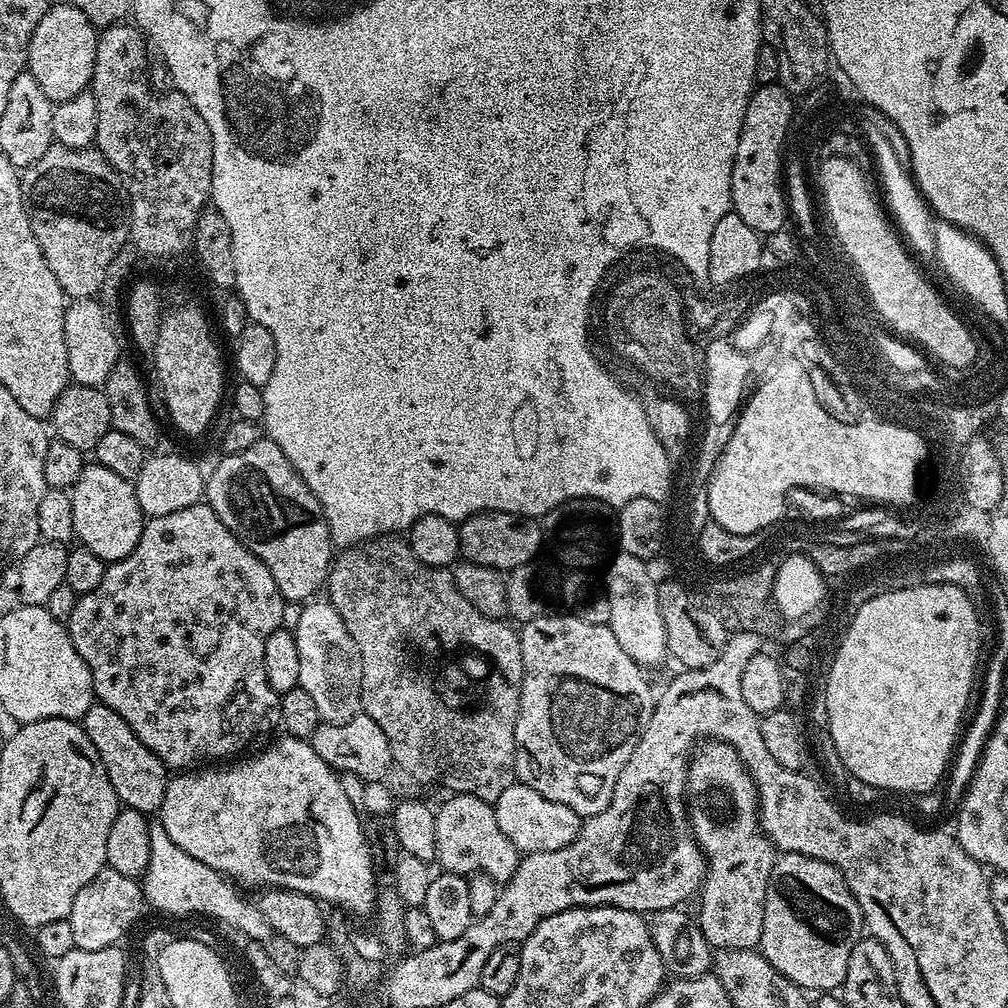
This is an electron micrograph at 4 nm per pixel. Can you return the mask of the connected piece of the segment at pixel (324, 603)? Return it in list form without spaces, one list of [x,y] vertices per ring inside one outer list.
[[[316,598],[305,603],[296,620],[294,635],[298,642],[298,658],[302,666],[298,669],[300,688],[310,694],[321,721],[326,724],[350,722],[360,712],[362,694],[362,658],[346,622],[329,604],[327,599]]]

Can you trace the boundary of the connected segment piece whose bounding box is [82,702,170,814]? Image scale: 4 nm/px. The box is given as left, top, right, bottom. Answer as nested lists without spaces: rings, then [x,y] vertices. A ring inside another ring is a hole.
[[[99,702],[92,703],[90,710],[86,710],[82,723],[90,742],[94,742],[94,750],[98,750],[106,766],[110,786],[114,786],[114,794],[121,805],[145,814],[159,813],[170,779],[168,765],[162,763],[158,754],[146,750],[146,746],[138,742],[138,734],[134,734],[134,730],[130,730],[130,726],[122,722],[122,717],[110,710],[110,706]]]

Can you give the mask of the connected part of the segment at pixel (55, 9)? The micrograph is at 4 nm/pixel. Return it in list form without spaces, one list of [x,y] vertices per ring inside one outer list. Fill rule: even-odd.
[[[67,2],[53,3],[46,14],[42,14],[42,22],[34,26],[34,34],[28,43],[26,71],[38,86],[42,86],[42,94],[46,94],[53,105],[66,102],[89,89],[94,74],[97,39],[97,25],[92,24],[82,10]]]

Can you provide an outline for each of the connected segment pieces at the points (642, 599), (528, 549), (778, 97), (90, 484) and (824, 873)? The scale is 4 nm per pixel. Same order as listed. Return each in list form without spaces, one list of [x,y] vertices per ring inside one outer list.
[[[617,551],[612,561],[609,559],[608,573],[602,576],[602,587],[608,593],[610,618],[607,625],[614,630],[614,638],[622,645],[622,650],[634,658],[634,662],[651,670],[655,664],[669,659],[666,642],[666,626],[662,622],[662,610],[658,606],[658,593],[649,577],[647,563],[634,554]]]
[[[479,512],[459,521],[460,556],[467,563],[490,566],[497,570],[511,570],[531,564],[540,552],[542,528],[535,519],[515,516],[509,512]]]
[[[779,82],[759,85],[748,98],[742,134],[738,138],[738,154],[734,154],[732,211],[738,214],[738,218],[742,218],[742,222],[746,222],[746,226],[750,226],[750,230],[761,234],[781,231],[785,227],[784,219],[788,220],[790,216],[790,204],[778,182],[778,154],[782,126],[790,122],[793,112],[793,97],[793,93],[786,91]]]
[[[95,462],[89,463],[78,478],[78,482],[70,489],[74,506],[75,539],[81,545],[105,562],[126,558],[138,546],[138,538],[142,538],[142,530],[146,517],[136,497],[136,485],[133,481],[122,478],[122,474],[114,474],[114,470],[106,470],[106,466]]]
[[[793,852],[777,855],[766,890],[762,938],[758,945],[759,951],[763,952],[774,970],[778,970],[790,982],[804,989],[805,993],[831,993],[843,985],[846,966],[850,966],[850,950],[854,950],[864,931],[864,916],[860,912],[858,902],[854,894],[850,894],[844,875],[830,862]]]

